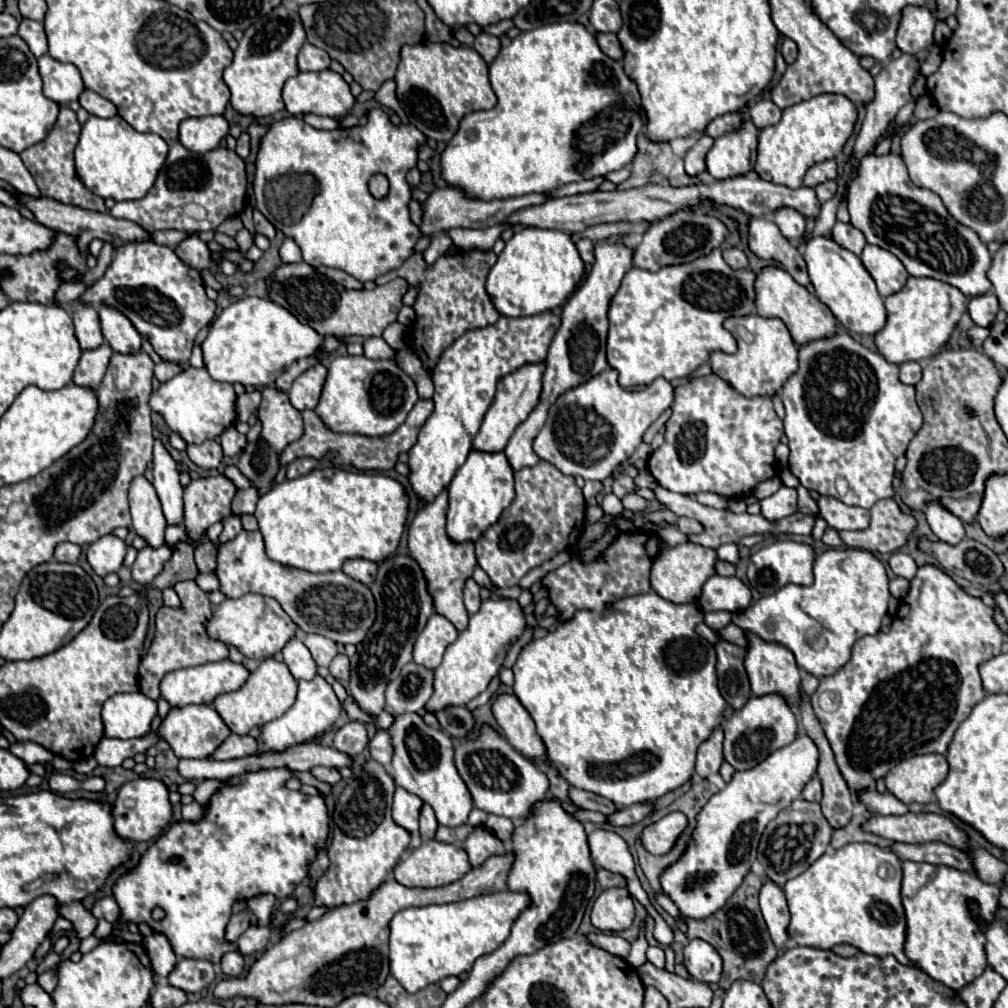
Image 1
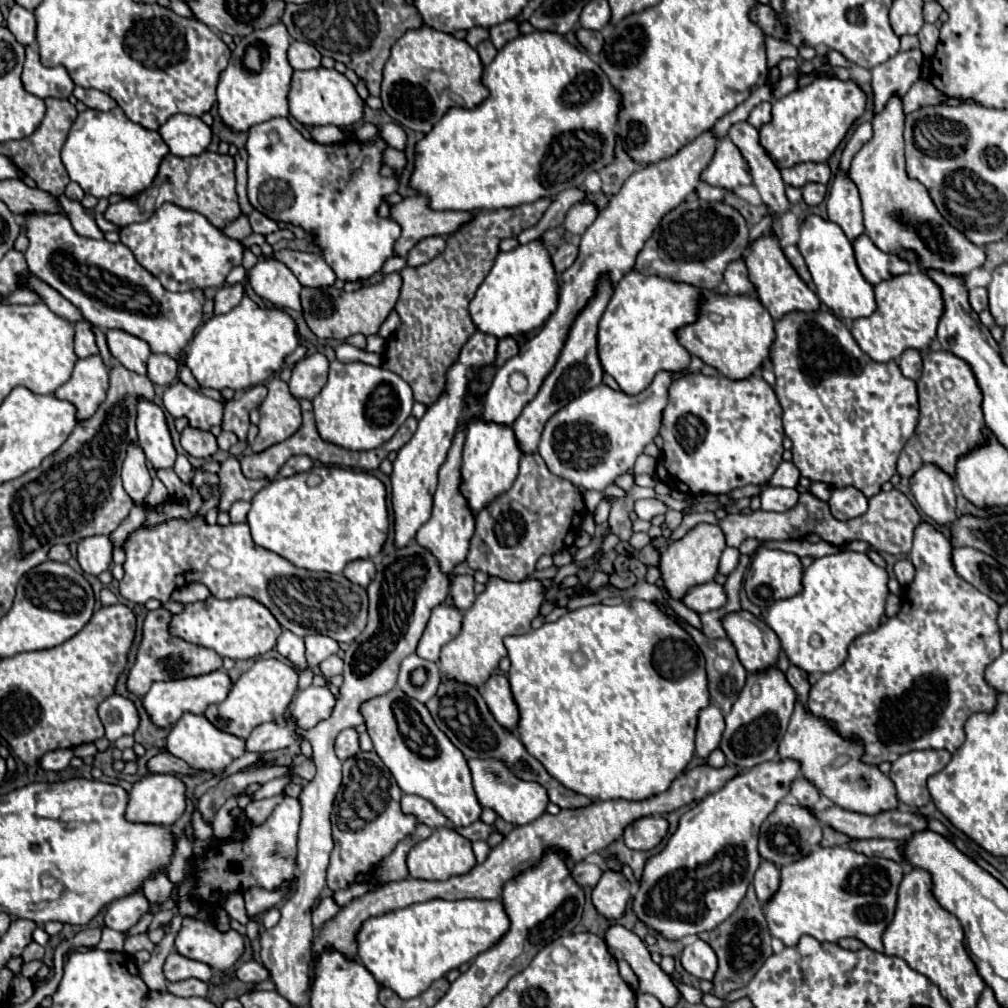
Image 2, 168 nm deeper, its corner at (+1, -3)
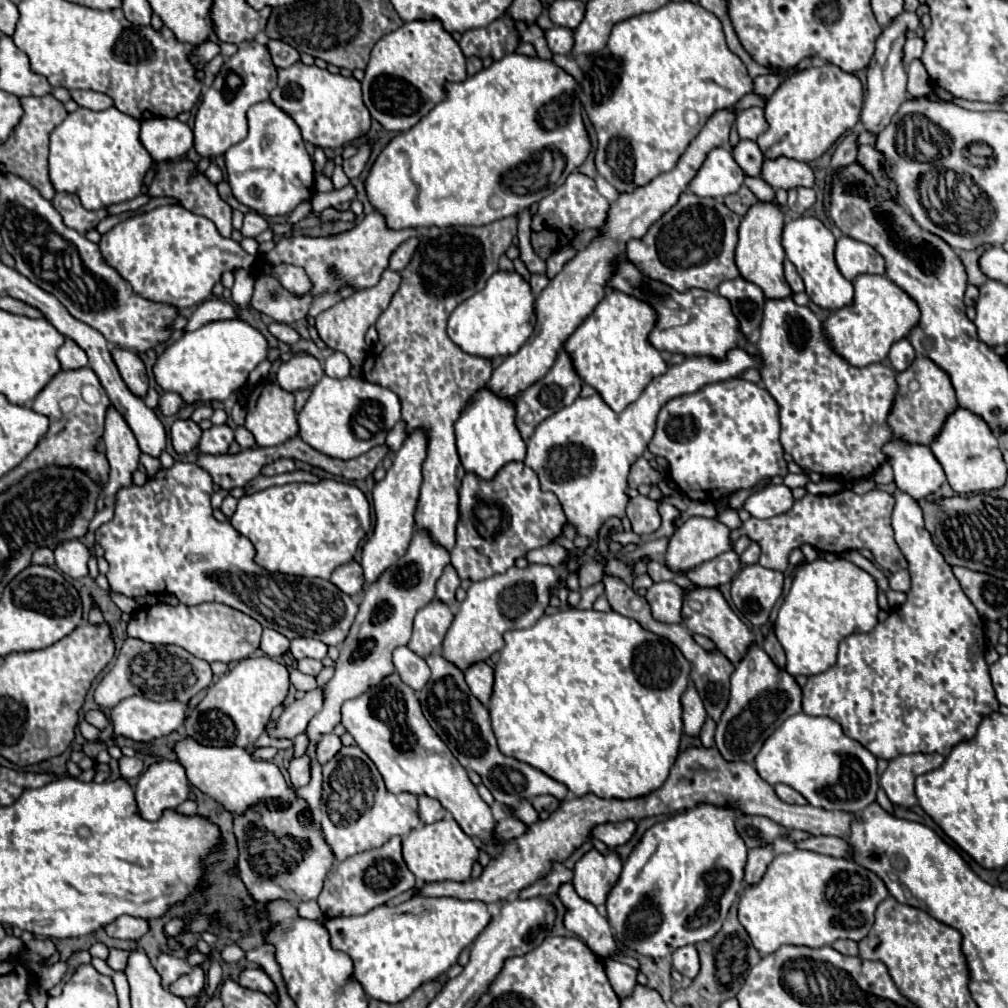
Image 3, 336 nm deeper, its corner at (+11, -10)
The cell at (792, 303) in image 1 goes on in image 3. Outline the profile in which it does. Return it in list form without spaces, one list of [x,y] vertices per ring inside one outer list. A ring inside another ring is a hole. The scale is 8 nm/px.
[[[766,202],[754,204],[748,210],[748,214],[742,218],[740,228],[738,228],[736,266],[740,270],[740,276],[744,280],[760,286],[768,300],[792,298],[790,286],[788,286],[788,282],[784,278],[784,270],[782,270],[782,262],[784,262],[784,248],[780,244],[782,228],[784,228],[782,210],[778,208],[778,204],[766,204]]]

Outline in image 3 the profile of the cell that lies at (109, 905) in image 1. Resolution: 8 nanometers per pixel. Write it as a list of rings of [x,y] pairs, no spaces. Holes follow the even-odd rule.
[[[120,916],[118,920],[106,924],[104,930],[110,938],[140,940],[148,932],[148,922],[142,918],[134,918],[134,916]]]

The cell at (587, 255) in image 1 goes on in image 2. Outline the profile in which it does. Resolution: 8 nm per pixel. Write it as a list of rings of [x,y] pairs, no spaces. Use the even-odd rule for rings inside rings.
[[[562,243],[562,245],[552,253],[554,271],[556,271],[556,273],[566,271],[566,269],[574,263],[576,257],[578,257],[578,247],[572,245],[572,243]]]

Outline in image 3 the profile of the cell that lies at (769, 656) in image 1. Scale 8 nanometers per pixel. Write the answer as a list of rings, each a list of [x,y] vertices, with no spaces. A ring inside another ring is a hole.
[[[698,588],[694,592],[686,592],[684,606],[682,606],[682,616],[684,616],[684,624],[688,626],[690,632],[696,632],[696,634],[702,634],[702,636],[710,638],[716,644],[716,648],[732,664],[738,664],[738,660],[742,660],[742,656],[746,656],[746,652],[750,650],[750,644],[756,642],[756,636],[732,612],[732,608],[728,606],[728,602],[724,600],[724,596],[718,588]]]

